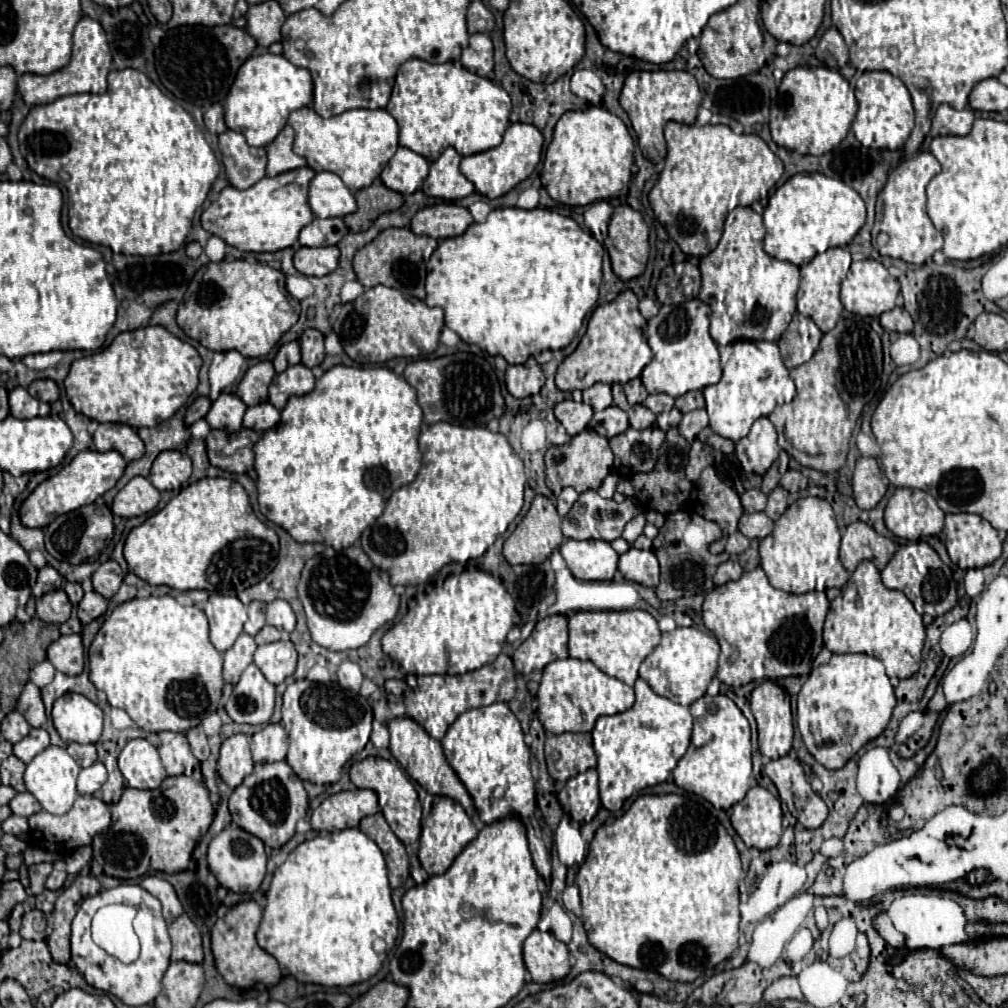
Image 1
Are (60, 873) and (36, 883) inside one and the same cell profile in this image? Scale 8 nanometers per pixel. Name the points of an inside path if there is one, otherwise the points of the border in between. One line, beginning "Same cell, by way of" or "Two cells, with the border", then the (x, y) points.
Two cells, with the border (46, 888), (46, 880), (47, 877), (51, 874), (51, 871), (54, 869), (53, 865)

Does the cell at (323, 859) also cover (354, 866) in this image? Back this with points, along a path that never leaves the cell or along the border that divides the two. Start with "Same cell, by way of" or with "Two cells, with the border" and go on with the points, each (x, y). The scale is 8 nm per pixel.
Same cell, by way of (325, 855)

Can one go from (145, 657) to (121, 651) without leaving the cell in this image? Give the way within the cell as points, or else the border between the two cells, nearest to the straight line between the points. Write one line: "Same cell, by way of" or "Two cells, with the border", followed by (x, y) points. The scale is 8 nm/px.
Same cell, by way of (133, 654)

